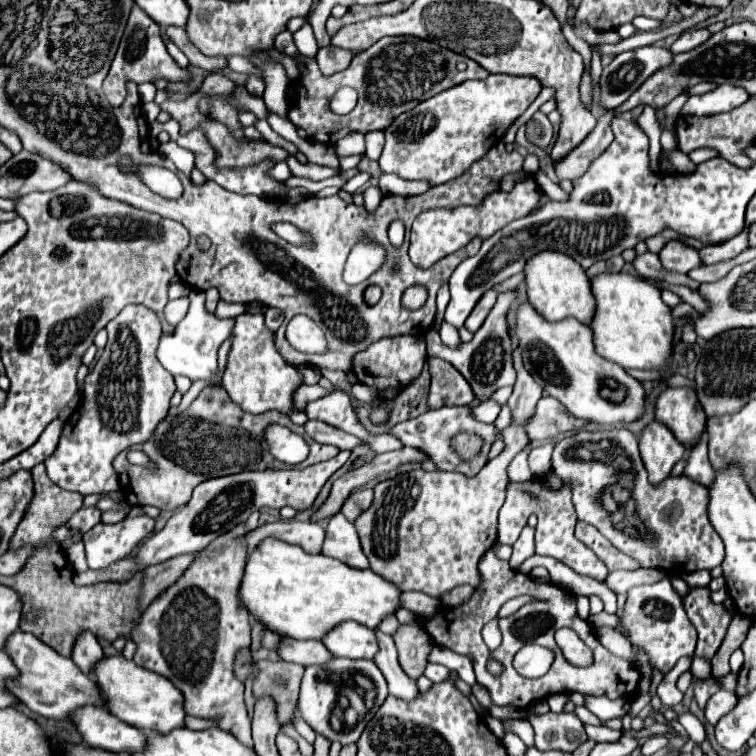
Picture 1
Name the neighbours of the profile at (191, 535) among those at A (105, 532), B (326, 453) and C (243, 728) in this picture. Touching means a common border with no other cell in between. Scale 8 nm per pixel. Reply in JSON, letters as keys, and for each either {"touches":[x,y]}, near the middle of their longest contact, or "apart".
{"A":{"touches":[141,542]},"B":{"touches":[318,463]},"C":{"touches":[219,536]}}

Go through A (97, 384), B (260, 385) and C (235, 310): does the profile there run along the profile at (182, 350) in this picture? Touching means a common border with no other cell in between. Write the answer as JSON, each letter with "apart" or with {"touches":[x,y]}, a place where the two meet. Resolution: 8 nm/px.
{"A":{"touches":[157,358]},"B":{"touches":[232,327]},"C":{"touches":[222,318]}}

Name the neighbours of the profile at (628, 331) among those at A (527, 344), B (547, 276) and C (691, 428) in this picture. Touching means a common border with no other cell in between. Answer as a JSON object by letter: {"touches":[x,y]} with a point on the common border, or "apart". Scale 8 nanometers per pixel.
{"A":{"touches":[598,353]},"B":{"touches":[593,299]},"C":"apart"}

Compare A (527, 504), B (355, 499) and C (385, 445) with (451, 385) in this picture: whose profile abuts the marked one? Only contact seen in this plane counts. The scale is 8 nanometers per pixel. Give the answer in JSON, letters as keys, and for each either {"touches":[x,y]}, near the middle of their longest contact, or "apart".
{"A":"apart","B":"apart","C":"apart"}

